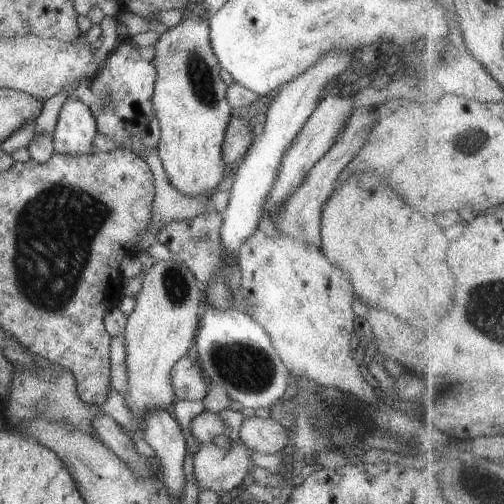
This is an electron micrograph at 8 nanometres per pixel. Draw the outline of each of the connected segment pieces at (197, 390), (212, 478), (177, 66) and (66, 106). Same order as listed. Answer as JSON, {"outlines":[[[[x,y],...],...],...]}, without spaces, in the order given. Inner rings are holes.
{"outlines":[[[[183,355],[175,361],[170,370],[170,383],[174,390],[174,396],[179,401],[201,401],[209,390],[209,384],[203,381],[204,376],[198,362],[191,355]]],[[[241,440],[231,441],[228,449],[201,443],[192,460],[198,492],[209,489],[222,494],[237,486],[252,466],[250,452]]],[[[205,11],[205,20],[198,20],[189,14],[181,19],[176,26],[167,29],[167,32],[159,35],[153,45],[155,56],[152,59],[156,72],[154,89],[150,98],[154,113],[157,117],[160,133],[156,146],[157,156],[161,161],[165,176],[169,184],[182,195],[195,197],[215,192],[217,184],[223,178],[222,142],[224,132],[230,119],[230,104],[226,101],[226,85],[219,77],[219,63],[211,50],[209,42],[208,18]]],[[[67,97],[57,113],[51,134],[56,153],[93,153],[92,140],[96,135],[96,124],[88,106],[78,99]]]]}

